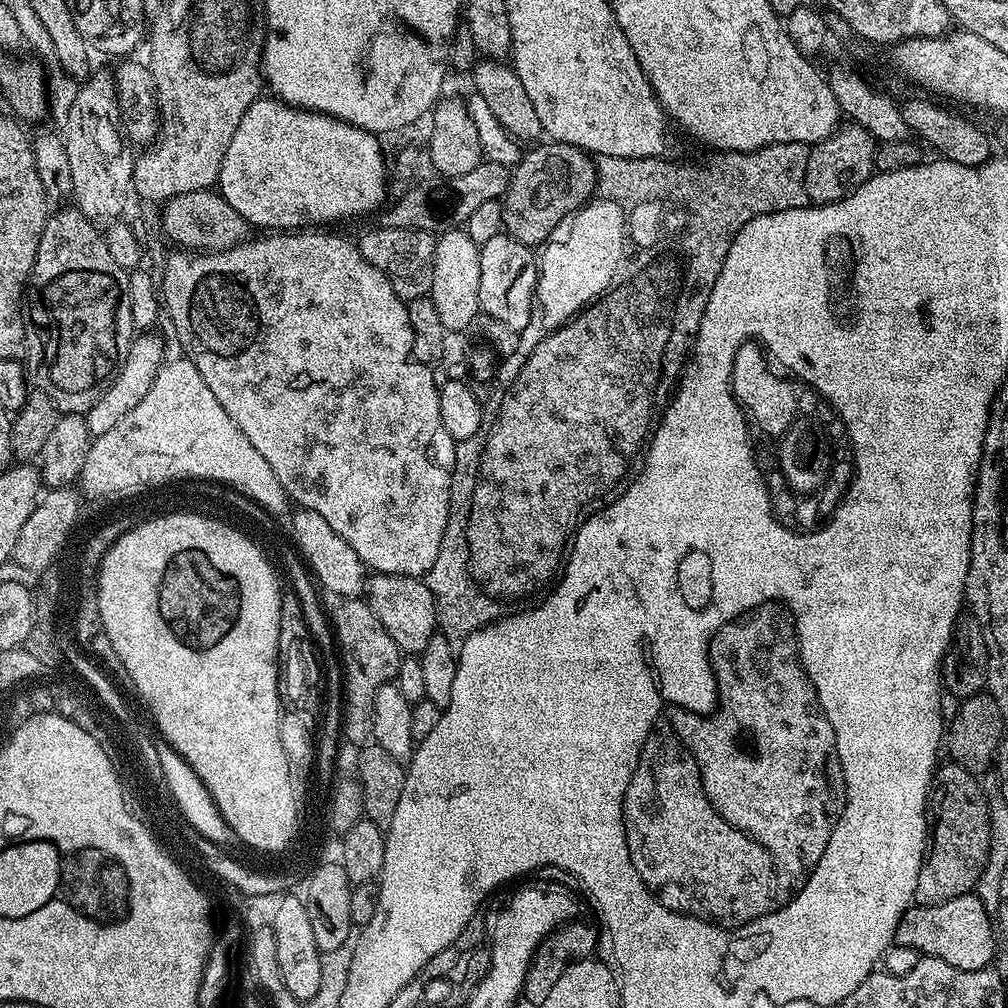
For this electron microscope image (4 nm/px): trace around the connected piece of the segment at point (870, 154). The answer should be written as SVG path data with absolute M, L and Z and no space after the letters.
M844 122L825 140L811 145L806 162L806 194L813 205L834 204L862 186L876 172L878 141L865 128Z

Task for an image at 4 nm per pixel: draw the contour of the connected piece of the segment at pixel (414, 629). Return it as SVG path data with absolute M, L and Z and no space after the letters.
M378 572L367 577L366 599L374 610L378 622L394 638L401 653L419 654L426 650L426 642L437 635L437 607L436 599L427 583L419 576L391 576L385 572Z

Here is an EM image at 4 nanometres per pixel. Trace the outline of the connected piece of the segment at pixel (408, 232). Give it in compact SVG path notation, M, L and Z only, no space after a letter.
M379 226L373 228L373 232L366 233L361 240L358 240L362 258L366 258L370 266L386 274L390 286L394 286L394 294L398 294L400 300L407 302L429 295L434 282L436 236L413 228L381 228Z

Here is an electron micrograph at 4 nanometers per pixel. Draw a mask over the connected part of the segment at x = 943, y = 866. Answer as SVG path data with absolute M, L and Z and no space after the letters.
M945 768L937 781L936 794L937 827L928 834L916 883L914 900L920 906L969 895L975 889L990 853L991 824L980 784L974 784L957 768Z

